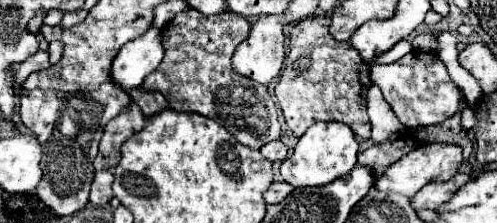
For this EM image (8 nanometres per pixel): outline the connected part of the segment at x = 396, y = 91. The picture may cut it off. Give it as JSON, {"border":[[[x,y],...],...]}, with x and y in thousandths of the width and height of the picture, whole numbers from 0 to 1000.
{"border":[[[829,224],[793,287],[757,287],[748,296],[744,350],[765,386],[773,448],[817,574],[889,556],[922,502],[930,448],[926,395],[909,368],[897,296],[873,233]]]}

